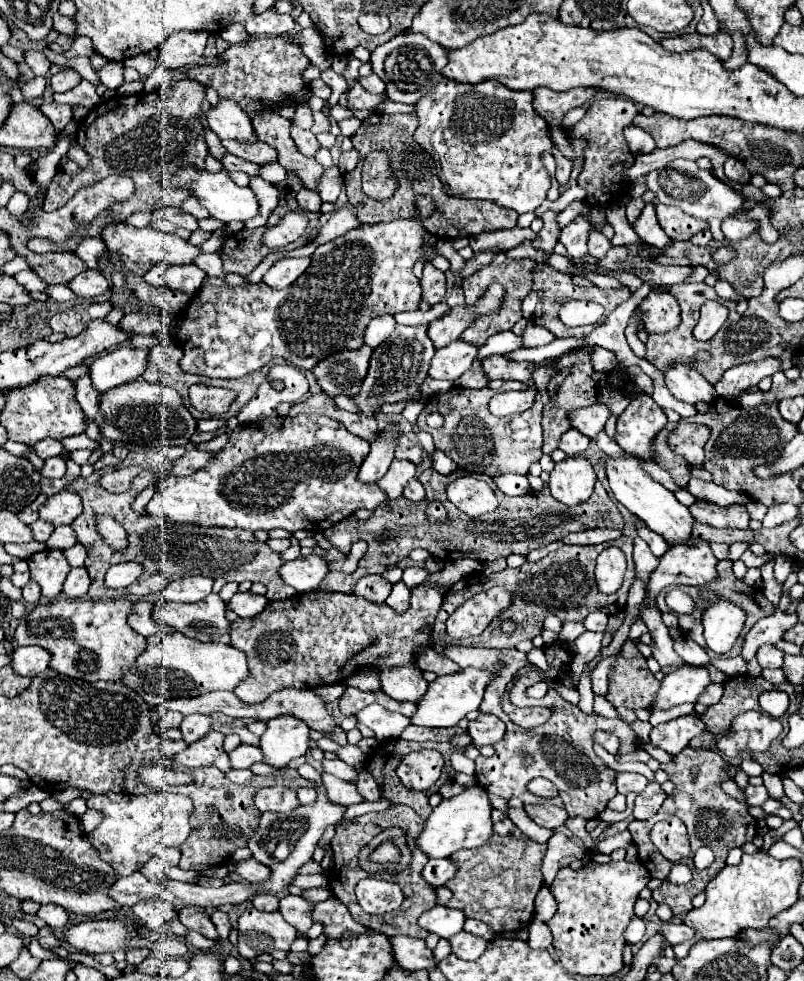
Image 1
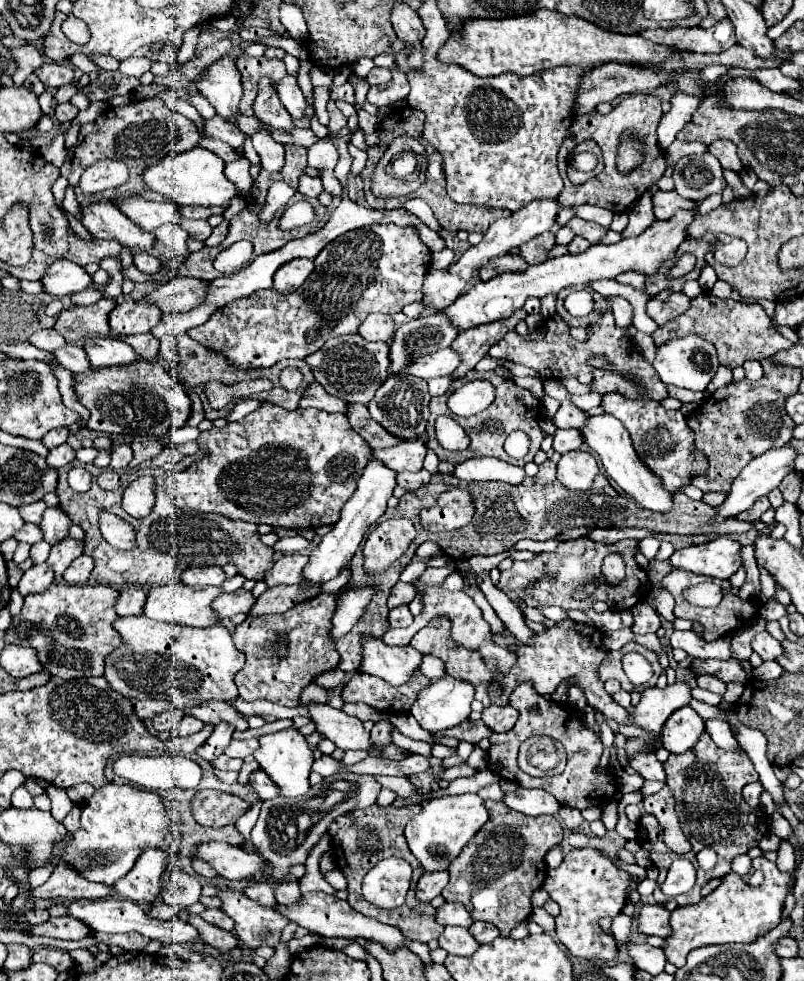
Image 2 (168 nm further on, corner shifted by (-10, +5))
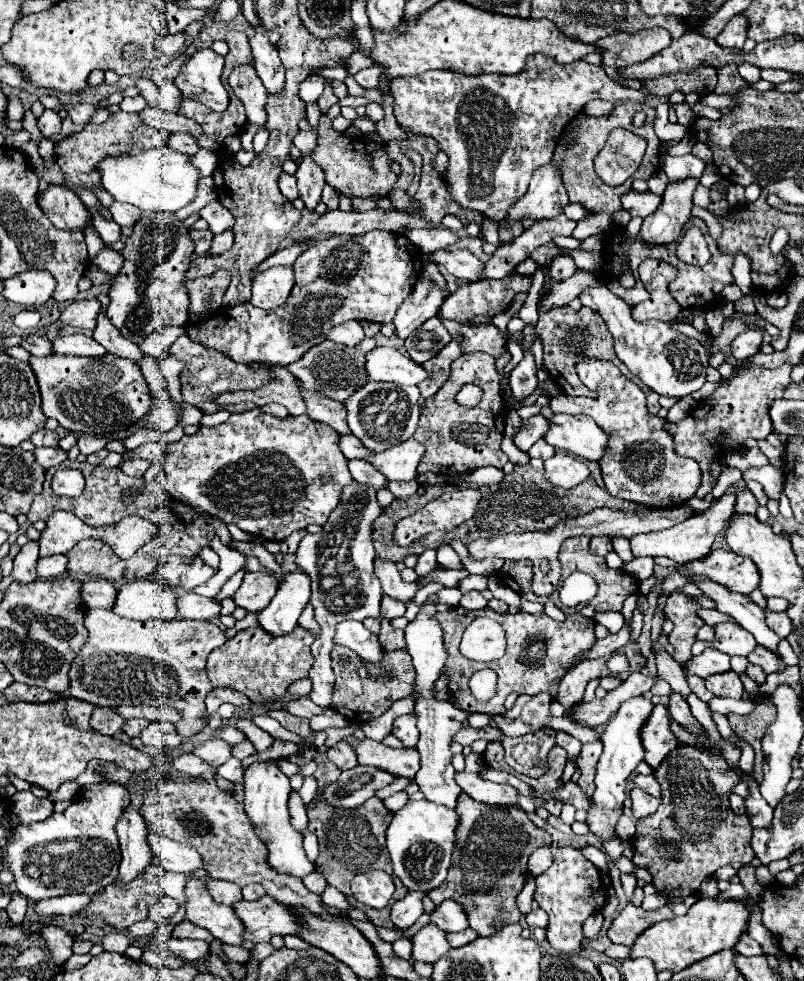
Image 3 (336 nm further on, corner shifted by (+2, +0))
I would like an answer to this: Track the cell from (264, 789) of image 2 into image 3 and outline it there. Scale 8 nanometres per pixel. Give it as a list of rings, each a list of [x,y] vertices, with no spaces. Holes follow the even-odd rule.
[[[229,758],[223,766],[219,766],[217,768],[217,774],[219,776],[223,776],[223,778],[227,778],[227,780],[231,780],[233,784],[239,784],[239,786],[243,786],[243,766],[241,766],[241,762],[237,760],[237,758]]]

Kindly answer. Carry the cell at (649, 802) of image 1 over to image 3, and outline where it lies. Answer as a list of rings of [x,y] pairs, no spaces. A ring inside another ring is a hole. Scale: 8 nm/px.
[[[633,788],[631,790],[631,810],[633,810],[633,816],[637,820],[645,818],[645,816],[651,816],[653,812],[657,812],[657,806],[659,806],[659,798],[655,796],[649,796],[647,792],[643,792],[641,788]]]

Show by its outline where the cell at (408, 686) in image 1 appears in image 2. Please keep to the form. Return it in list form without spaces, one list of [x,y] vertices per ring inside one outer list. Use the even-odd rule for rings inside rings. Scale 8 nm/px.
[[[363,635],[361,647],[363,647],[363,659],[359,671],[381,677],[393,687],[407,683],[409,675],[413,675],[413,671],[421,665],[421,653],[411,645],[391,647],[385,645],[381,637]]]

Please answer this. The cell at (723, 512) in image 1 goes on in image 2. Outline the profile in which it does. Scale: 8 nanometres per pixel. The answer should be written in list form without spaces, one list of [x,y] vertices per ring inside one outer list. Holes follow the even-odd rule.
[[[761,497],[761,499],[757,499],[757,503],[751,507],[751,509],[747,509],[747,511],[743,511],[737,519],[741,519],[741,521],[757,521],[767,509],[771,507],[771,503],[769,503],[769,499],[767,497]]]

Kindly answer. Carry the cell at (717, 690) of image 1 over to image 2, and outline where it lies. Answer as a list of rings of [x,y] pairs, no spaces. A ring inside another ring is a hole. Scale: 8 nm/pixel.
[[[699,675],[697,685],[701,689],[707,689],[707,691],[713,691],[713,693],[719,693],[719,695],[725,693],[725,683],[721,683],[721,679],[717,679],[713,675]]]

